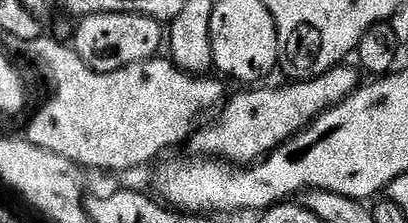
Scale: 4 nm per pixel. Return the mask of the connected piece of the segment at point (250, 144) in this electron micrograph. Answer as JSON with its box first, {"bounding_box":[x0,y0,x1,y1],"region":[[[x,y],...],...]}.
{"bounding_box":[192,63,363,163],"region":[[[338,63],[333,68],[328,69],[323,75],[312,79],[293,79],[285,83],[289,85],[273,85],[270,89],[261,89],[265,87],[242,88],[245,89],[242,93],[237,93],[234,97],[232,94],[220,106],[219,112],[216,114],[216,116],[218,115],[217,121],[211,122],[210,125],[202,124],[192,134],[192,152],[197,155],[216,157],[234,163],[252,163],[261,160],[262,157],[277,149],[282,142],[289,140],[294,133],[299,133],[306,125],[310,125],[329,106],[338,105],[343,99],[351,96],[363,81],[362,74],[356,68],[354,69],[349,66],[349,63]]]}

